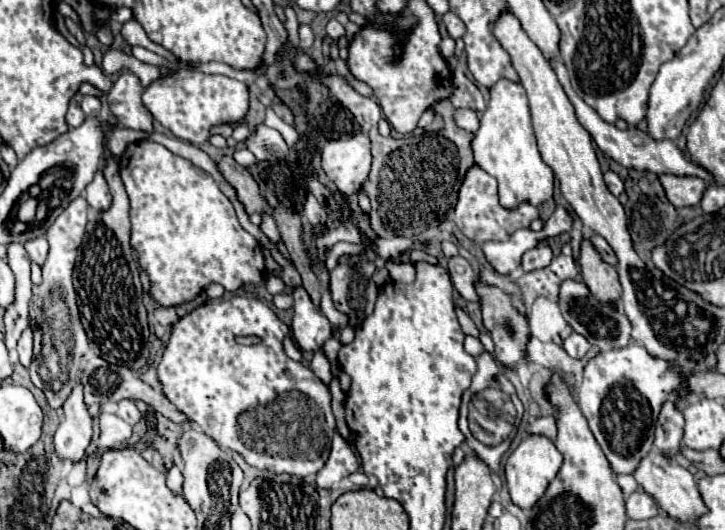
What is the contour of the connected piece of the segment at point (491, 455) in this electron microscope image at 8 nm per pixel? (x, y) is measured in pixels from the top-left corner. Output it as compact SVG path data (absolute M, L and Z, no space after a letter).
M461 409L461 415L459 415L459 429L461 429L463 435L465 435L467 447L469 447L479 459L483 459L483 461L489 465L489 469L495 473L495 471L499 469L501 455L509 449L509 441L503 441L503 443L499 443L499 445L495 445L495 447L489 447L489 445L479 443L479 441L471 435L471 431L469 431L469 425L467 425L467 411L465 411L465 409Z

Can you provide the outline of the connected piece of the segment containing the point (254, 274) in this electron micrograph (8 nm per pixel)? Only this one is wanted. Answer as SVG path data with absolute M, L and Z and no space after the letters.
M145 139L131 143L121 155L121 181L131 201L131 247L139 255L139 265L149 275L149 293L161 307L189 303L211 283L237 291L247 283L261 283L267 277L261 245L239 225L233 205L209 173L173 155L159 143Z

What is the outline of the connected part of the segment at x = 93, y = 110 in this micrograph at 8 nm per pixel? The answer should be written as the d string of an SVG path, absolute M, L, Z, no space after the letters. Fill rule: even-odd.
M85 95L85 97L83 97L83 101L81 101L81 109L85 111L85 115L87 115L87 117L97 115L97 113L99 113L99 109L101 109L101 101L99 101L97 97Z

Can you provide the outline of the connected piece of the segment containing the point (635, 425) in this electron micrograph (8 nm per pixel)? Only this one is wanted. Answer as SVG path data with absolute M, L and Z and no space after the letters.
M637 343L601 351L597 357L589 359L583 369L577 403L615 475L631 475L639 461L651 451L657 415L677 385L679 375L669 363L653 359Z

